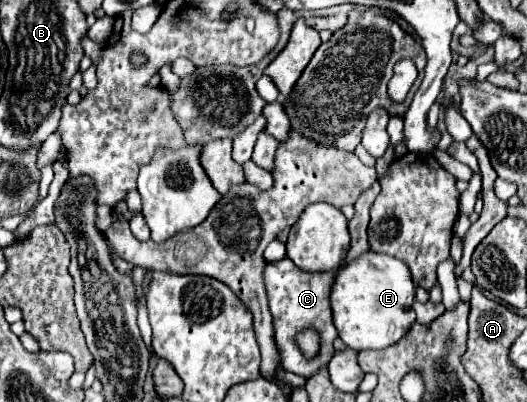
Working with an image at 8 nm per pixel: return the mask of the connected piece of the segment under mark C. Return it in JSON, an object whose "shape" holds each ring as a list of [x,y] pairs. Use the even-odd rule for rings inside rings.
{"shape":[[[288,258],[276,264],[266,264],[266,270],[264,270],[266,290],[268,290],[268,300],[270,300],[270,312],[274,318],[276,344],[282,354],[284,370],[290,370],[298,376],[308,378],[314,372],[318,372],[318,368],[330,362],[330,356],[334,354],[332,342],[338,336],[332,322],[332,308],[330,308],[330,290],[332,290],[334,274],[336,272],[304,272],[296,268],[296,264],[290,262]],[[302,328],[314,328],[320,334],[322,346],[318,350],[318,356],[314,356],[314,360],[304,358],[302,352],[298,352],[298,344],[294,344],[294,332],[302,332]]]}

